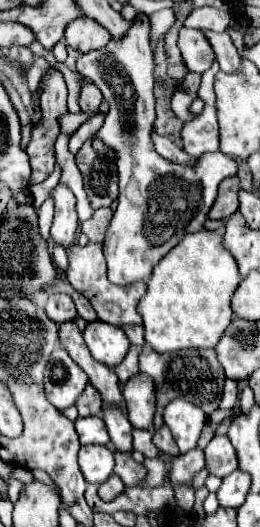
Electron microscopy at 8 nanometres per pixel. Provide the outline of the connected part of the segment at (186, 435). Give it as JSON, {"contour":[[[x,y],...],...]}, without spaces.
{"contour":[[[173,400],[165,406],[163,420],[169,426],[179,450],[189,452],[197,446],[197,440],[199,440],[199,434],[203,430],[207,416],[201,408],[193,406],[191,402]]]}

